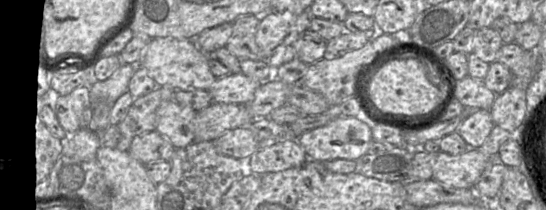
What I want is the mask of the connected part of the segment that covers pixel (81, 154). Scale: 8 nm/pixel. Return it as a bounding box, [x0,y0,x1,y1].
[61,128,102,160]

